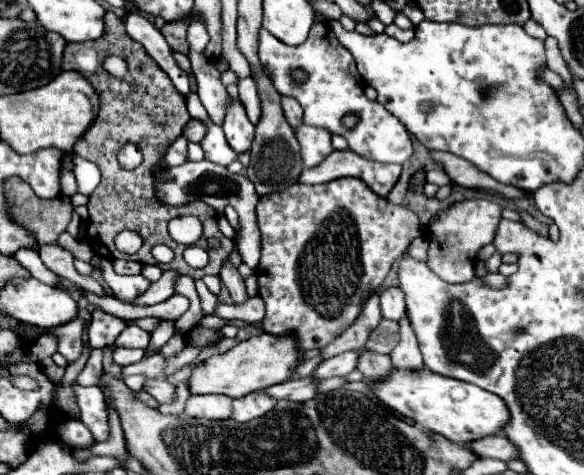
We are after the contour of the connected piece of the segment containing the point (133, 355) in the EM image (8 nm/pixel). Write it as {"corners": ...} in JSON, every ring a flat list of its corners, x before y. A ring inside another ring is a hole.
{"corners":[[116,349,114,351,114,363,118,365,128,365,128,363,136,363,144,357,142,349]]}

